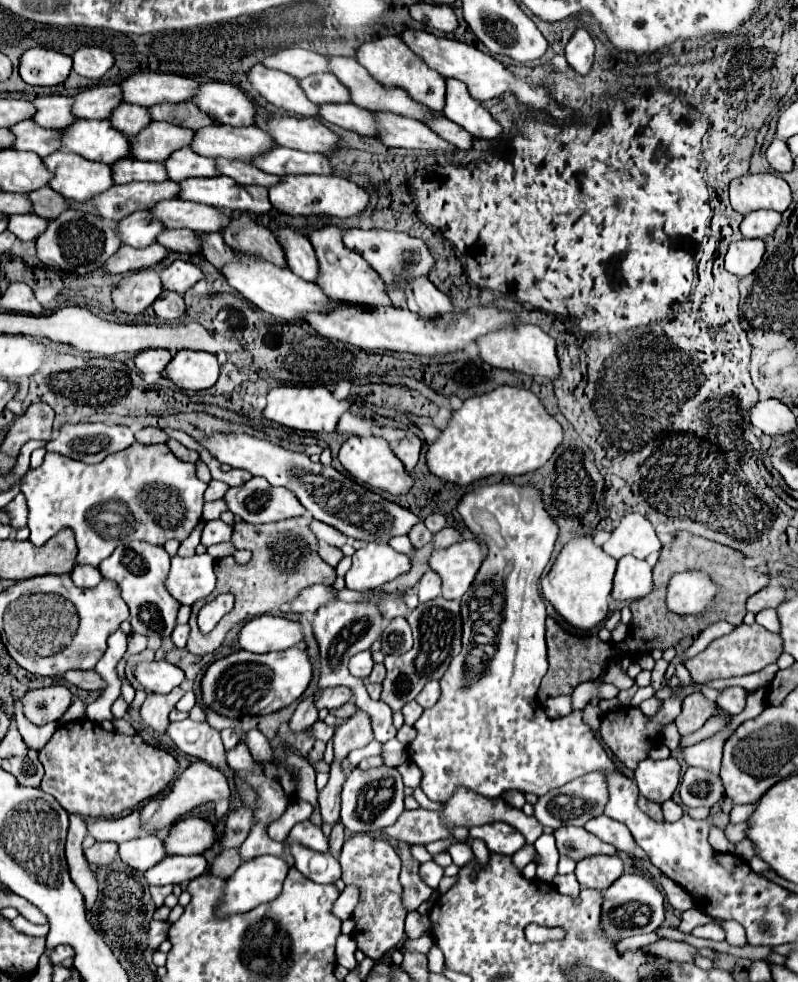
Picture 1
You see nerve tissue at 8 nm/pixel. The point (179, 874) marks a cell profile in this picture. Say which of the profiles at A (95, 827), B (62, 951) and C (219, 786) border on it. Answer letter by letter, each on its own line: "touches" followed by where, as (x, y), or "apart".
A: apart
B: apart
C: apart

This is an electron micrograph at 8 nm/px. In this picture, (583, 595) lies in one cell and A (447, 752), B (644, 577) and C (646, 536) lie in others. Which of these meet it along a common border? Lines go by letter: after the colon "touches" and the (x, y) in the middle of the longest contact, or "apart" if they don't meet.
A: touches (540, 590)
B: touches (613, 577)
C: touches (608, 554)

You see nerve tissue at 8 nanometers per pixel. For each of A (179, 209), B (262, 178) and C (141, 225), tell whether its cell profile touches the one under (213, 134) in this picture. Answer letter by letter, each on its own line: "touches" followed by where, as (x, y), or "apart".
A: apart
B: touches (229, 158)
C: apart

